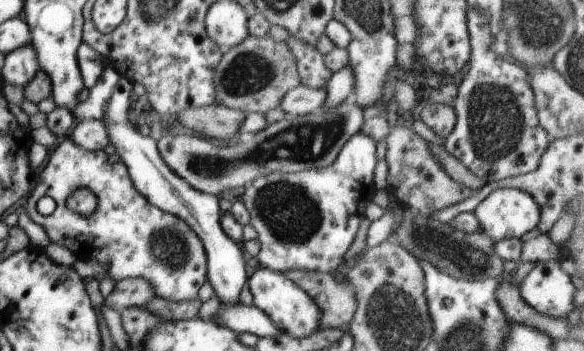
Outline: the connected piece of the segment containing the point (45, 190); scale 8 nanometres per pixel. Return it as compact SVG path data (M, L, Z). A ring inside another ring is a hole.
M67 136L51 148L45 164L39 168L38 176L31 194L21 201L17 209L20 207L25 209L33 222L45 229L51 243L68 248L81 260L97 260L101 263L109 261L110 268L101 276L113 277L116 282L127 277L143 277L154 286L156 296L174 301L190 301L198 298L199 289L208 278L204 244L184 220L163 212L135 188L123 161L111 163L104 150L86 151ZM81 187L88 188L98 200L96 211L89 218L69 210L66 205L67 197ZM43 196L49 196L56 202L54 212L48 216L43 216L37 211L37 201Z

